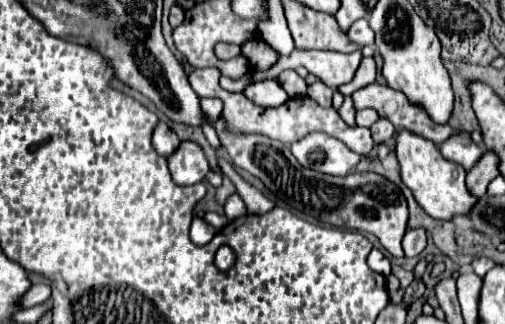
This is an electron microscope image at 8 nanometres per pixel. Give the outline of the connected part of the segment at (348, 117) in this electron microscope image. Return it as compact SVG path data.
M344 96L344 102L341 108L338 110L342 119L351 127L356 126L355 114L356 110L353 105L352 98L350 96Z

